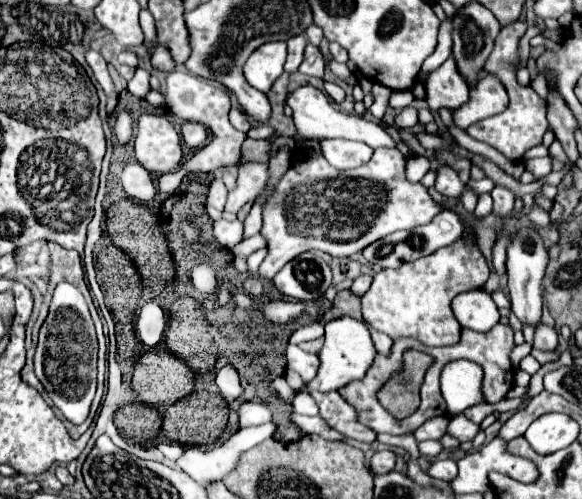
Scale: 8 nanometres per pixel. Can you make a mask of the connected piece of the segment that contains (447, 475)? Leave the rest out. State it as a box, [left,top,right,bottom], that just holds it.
[428,460,458,482]

